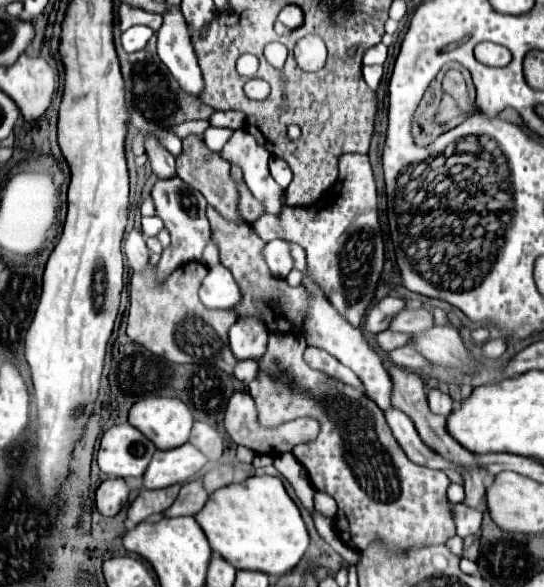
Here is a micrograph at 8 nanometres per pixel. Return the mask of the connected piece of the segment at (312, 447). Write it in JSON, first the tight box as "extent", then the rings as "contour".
{"extent":[248,332,456,550],"contour":[[[270,332],[268,348],[264,356],[256,360],[260,366],[258,376],[248,384],[248,392],[256,402],[258,420],[264,426],[274,426],[304,416],[320,422],[318,438],[308,444],[298,444],[292,452],[298,458],[298,462],[306,468],[312,486],[330,494],[336,500],[338,514],[334,530],[338,532],[340,540],[352,550],[364,550],[374,538],[382,538],[386,544],[394,548],[438,544],[452,538],[456,528],[450,512],[450,502],[446,498],[446,488],[450,486],[448,476],[440,470],[428,470],[414,464],[392,436],[384,412],[358,388],[310,368],[304,360],[304,350],[306,338],[302,334]]]}

